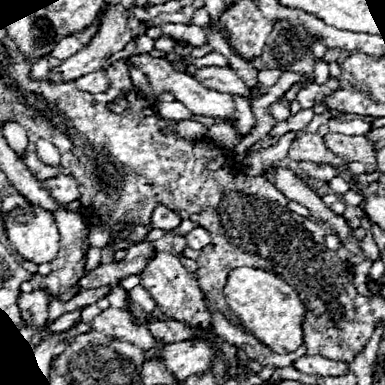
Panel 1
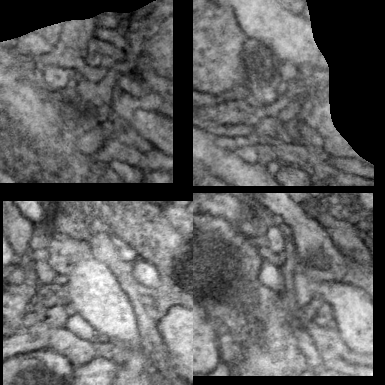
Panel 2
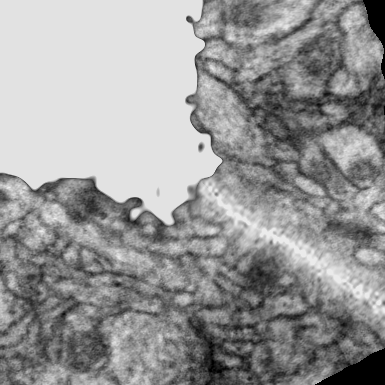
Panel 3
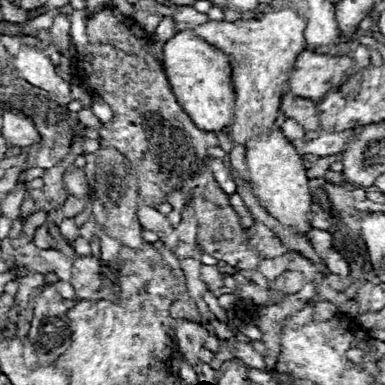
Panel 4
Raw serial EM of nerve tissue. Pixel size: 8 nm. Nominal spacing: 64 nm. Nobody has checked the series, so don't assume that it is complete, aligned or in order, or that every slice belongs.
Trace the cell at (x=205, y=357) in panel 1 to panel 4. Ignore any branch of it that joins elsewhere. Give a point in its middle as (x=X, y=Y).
(x=315, y=75)

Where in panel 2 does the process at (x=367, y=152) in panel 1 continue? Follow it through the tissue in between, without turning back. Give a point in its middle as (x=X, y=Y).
(x=296, y=179)

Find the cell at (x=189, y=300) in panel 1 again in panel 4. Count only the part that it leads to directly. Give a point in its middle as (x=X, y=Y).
(x=279, y=183)

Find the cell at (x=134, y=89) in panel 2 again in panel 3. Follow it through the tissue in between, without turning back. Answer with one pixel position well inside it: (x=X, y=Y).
(x=218, y=322)

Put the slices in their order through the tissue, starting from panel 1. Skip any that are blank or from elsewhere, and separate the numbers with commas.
1, 2, 3, 4

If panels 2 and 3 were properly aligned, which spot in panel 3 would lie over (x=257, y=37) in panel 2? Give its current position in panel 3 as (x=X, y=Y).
(x=93, y=370)

